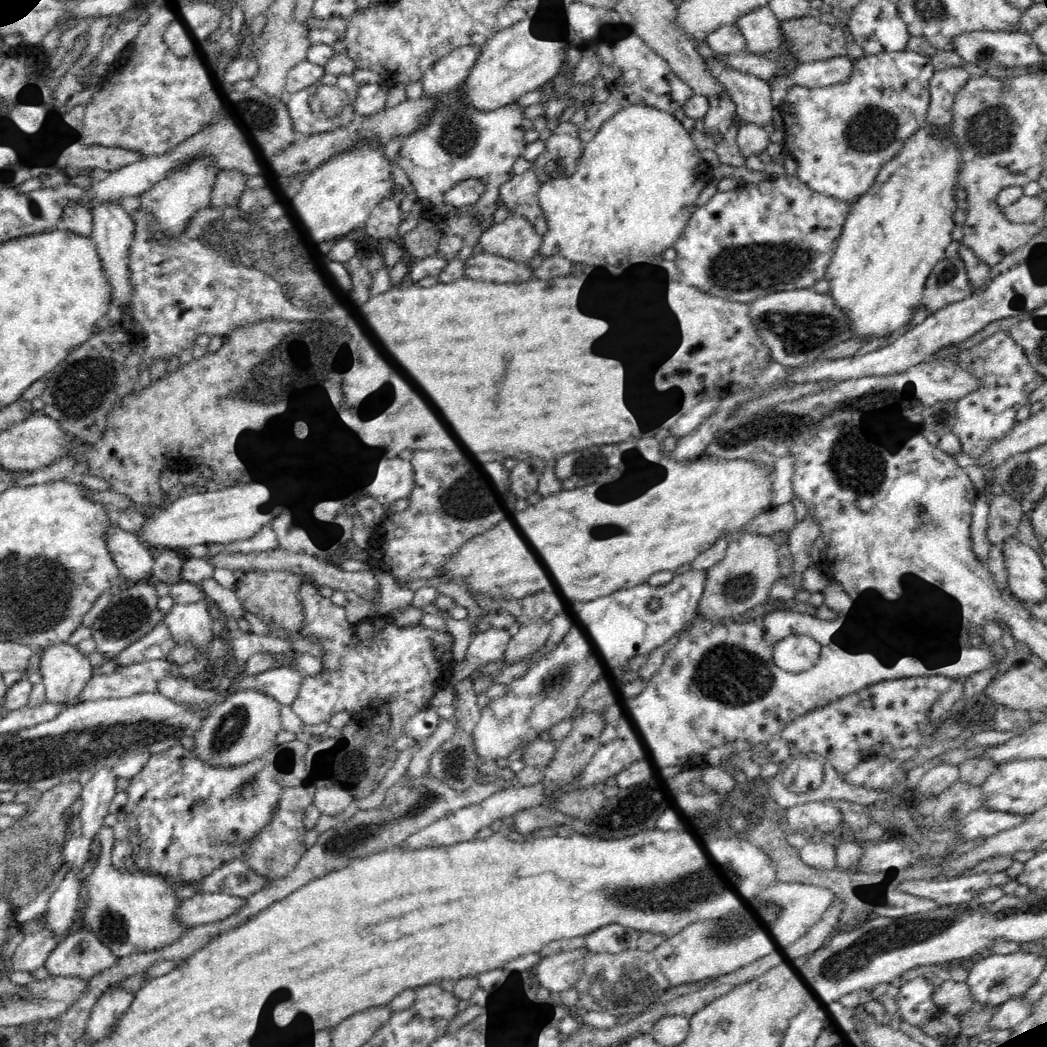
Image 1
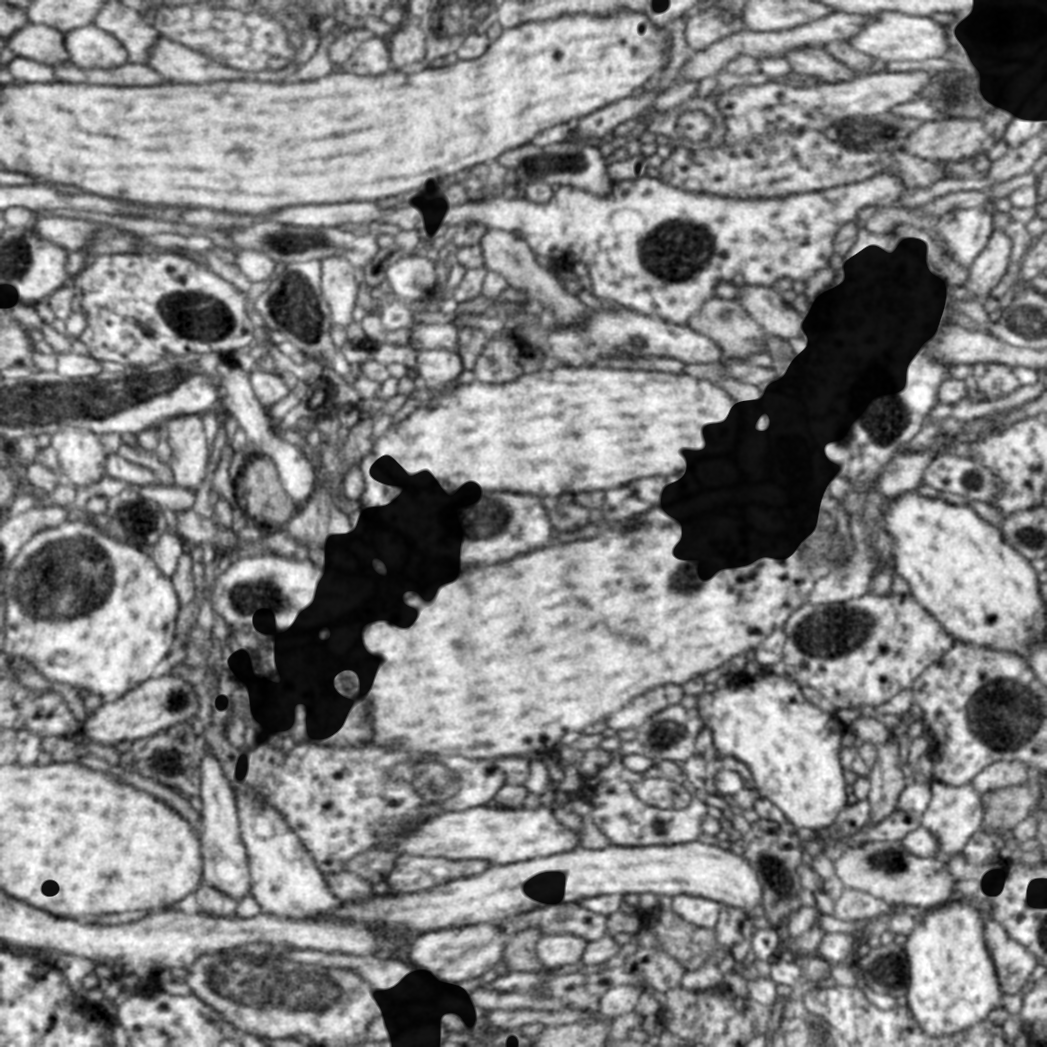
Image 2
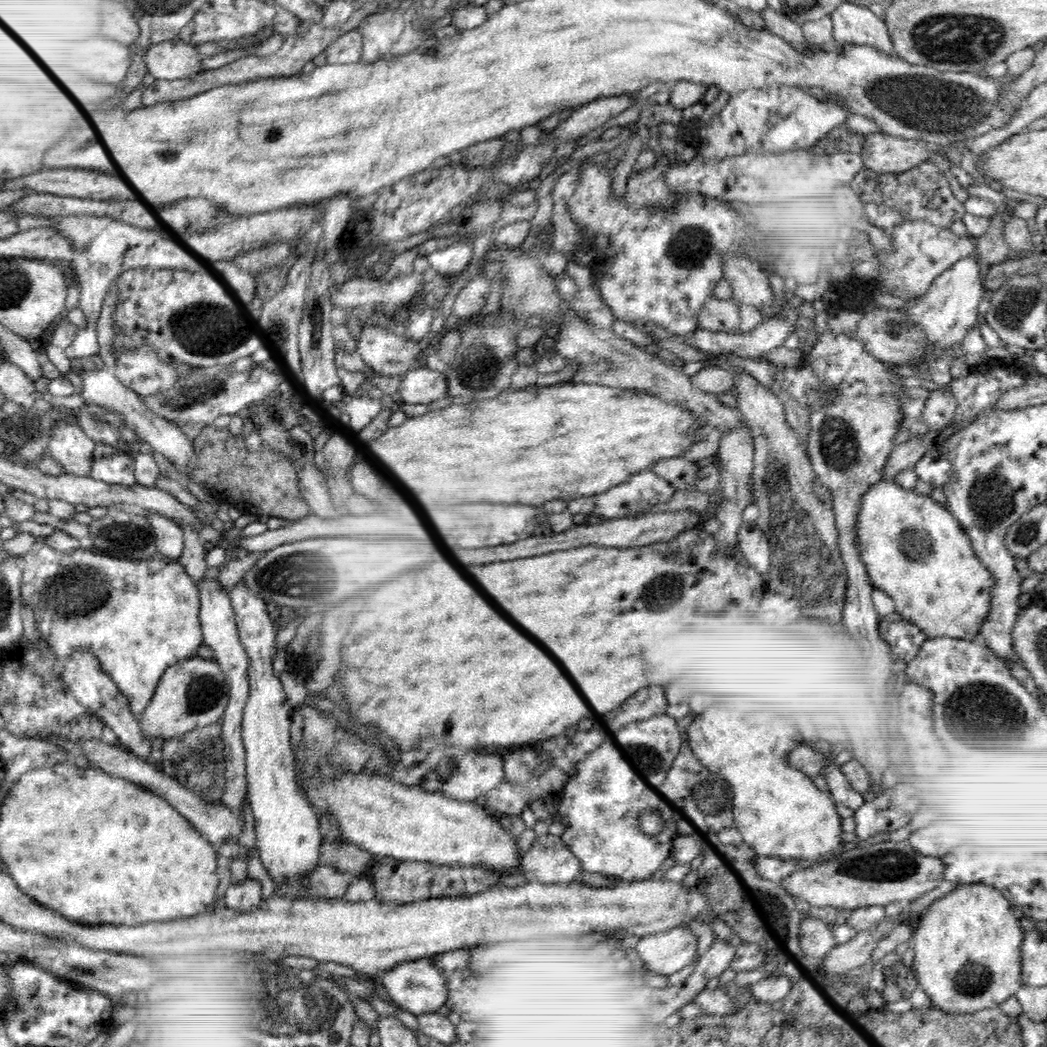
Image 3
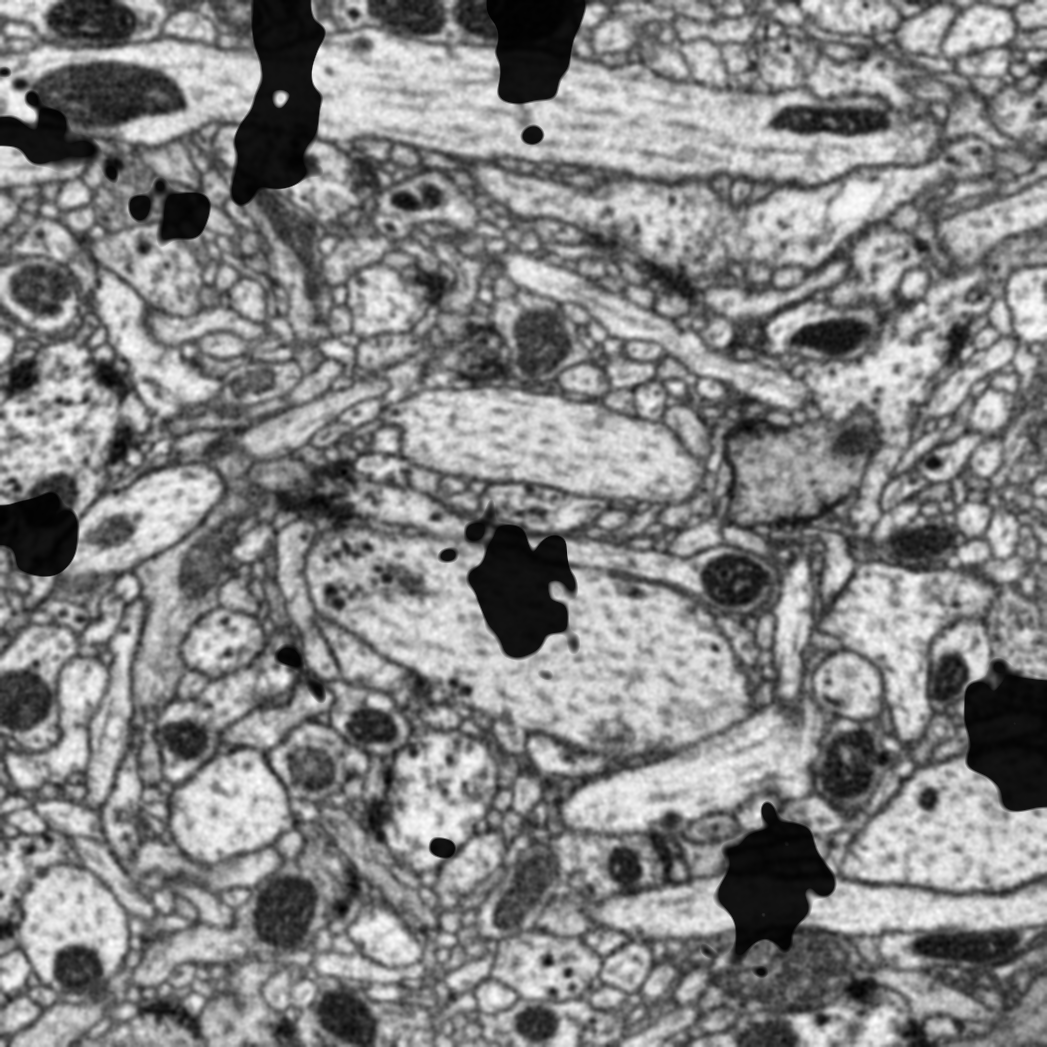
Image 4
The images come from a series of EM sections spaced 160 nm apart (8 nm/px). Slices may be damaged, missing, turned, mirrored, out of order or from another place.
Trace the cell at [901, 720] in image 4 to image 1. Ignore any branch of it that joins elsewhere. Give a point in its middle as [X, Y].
[26, 564]

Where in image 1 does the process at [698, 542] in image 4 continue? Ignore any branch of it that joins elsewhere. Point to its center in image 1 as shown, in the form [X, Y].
[241, 728]

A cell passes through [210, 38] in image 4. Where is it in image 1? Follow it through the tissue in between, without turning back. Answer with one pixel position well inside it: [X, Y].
[1021, 787]

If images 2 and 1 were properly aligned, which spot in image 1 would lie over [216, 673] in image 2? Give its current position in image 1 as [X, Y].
[162, 454]

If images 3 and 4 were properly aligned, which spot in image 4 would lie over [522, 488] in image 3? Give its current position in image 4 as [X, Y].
[492, 470]

